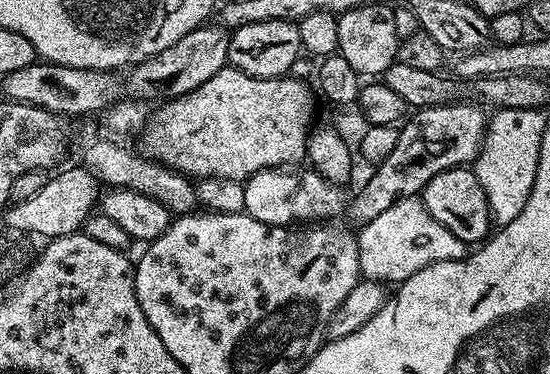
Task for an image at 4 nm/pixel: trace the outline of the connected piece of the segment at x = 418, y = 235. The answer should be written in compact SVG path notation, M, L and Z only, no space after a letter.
M418 198L401 200L388 206L384 214L379 214L377 218L372 218L372 222L361 225L357 238L362 276L368 280L401 282L412 278L416 270L424 270L424 266L463 260L468 255L468 246L460 238L456 238L456 234L440 226L440 222L436 222L436 218L428 214Z

